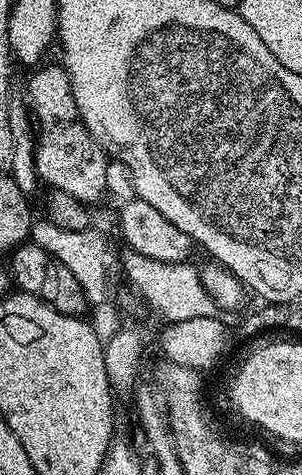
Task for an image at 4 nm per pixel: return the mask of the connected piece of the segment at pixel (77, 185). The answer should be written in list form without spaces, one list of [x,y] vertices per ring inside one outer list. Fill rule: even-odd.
[[[60,63],[38,67],[29,80],[27,107],[35,129],[35,166],[42,185],[63,190],[71,198],[90,206],[105,196],[109,184],[110,157],[93,141],[92,134],[82,122],[75,98],[71,94],[69,75]]]

